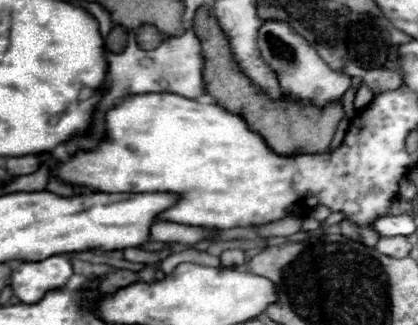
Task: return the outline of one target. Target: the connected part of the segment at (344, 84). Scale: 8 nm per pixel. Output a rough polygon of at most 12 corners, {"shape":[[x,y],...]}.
{"shape":[[282,20],[258,46],[292,98],[340,100],[350,76],[334,72]]}

